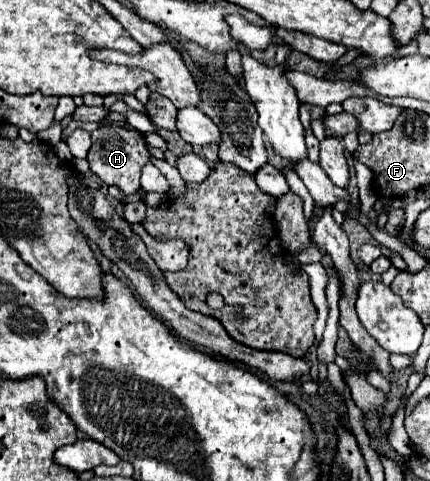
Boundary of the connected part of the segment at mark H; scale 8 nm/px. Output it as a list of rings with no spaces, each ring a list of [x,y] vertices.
[[[106,124],[92,132],[92,148],[88,152],[90,170],[108,186],[118,186],[126,196],[136,194],[140,188],[142,168],[152,160],[148,142],[140,130],[128,130],[118,124]]]

